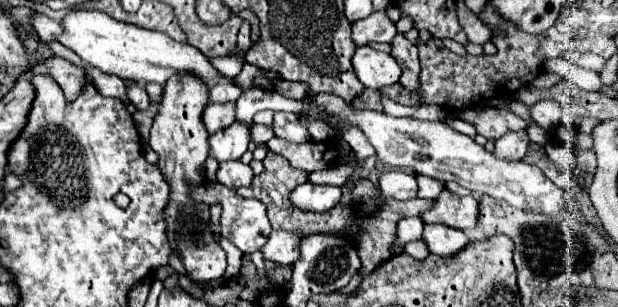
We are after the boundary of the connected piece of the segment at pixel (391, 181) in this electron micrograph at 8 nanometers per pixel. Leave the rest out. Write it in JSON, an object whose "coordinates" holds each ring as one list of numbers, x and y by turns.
{"coordinates":[[385,172,379,178,379,188,383,192,383,196,387,198,397,198,397,200,409,200,417,196,417,176,413,174,405,174,405,172]]}

